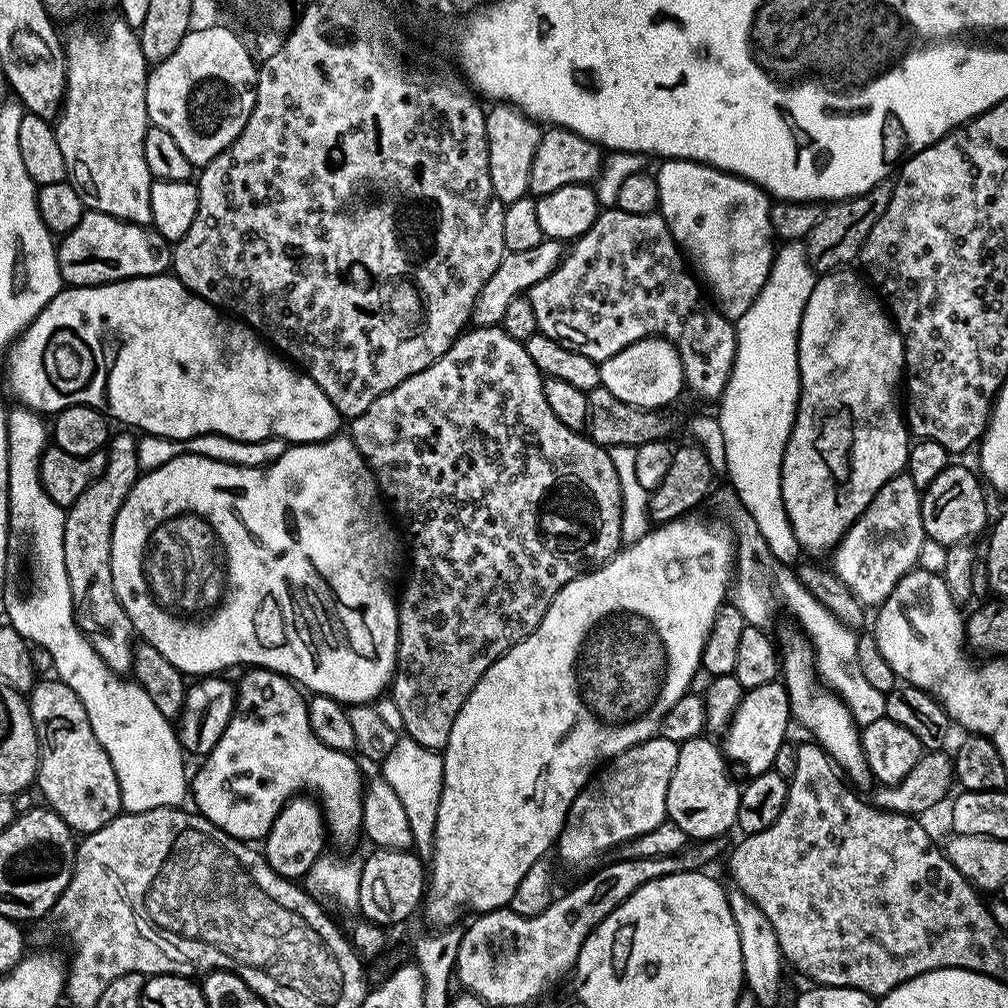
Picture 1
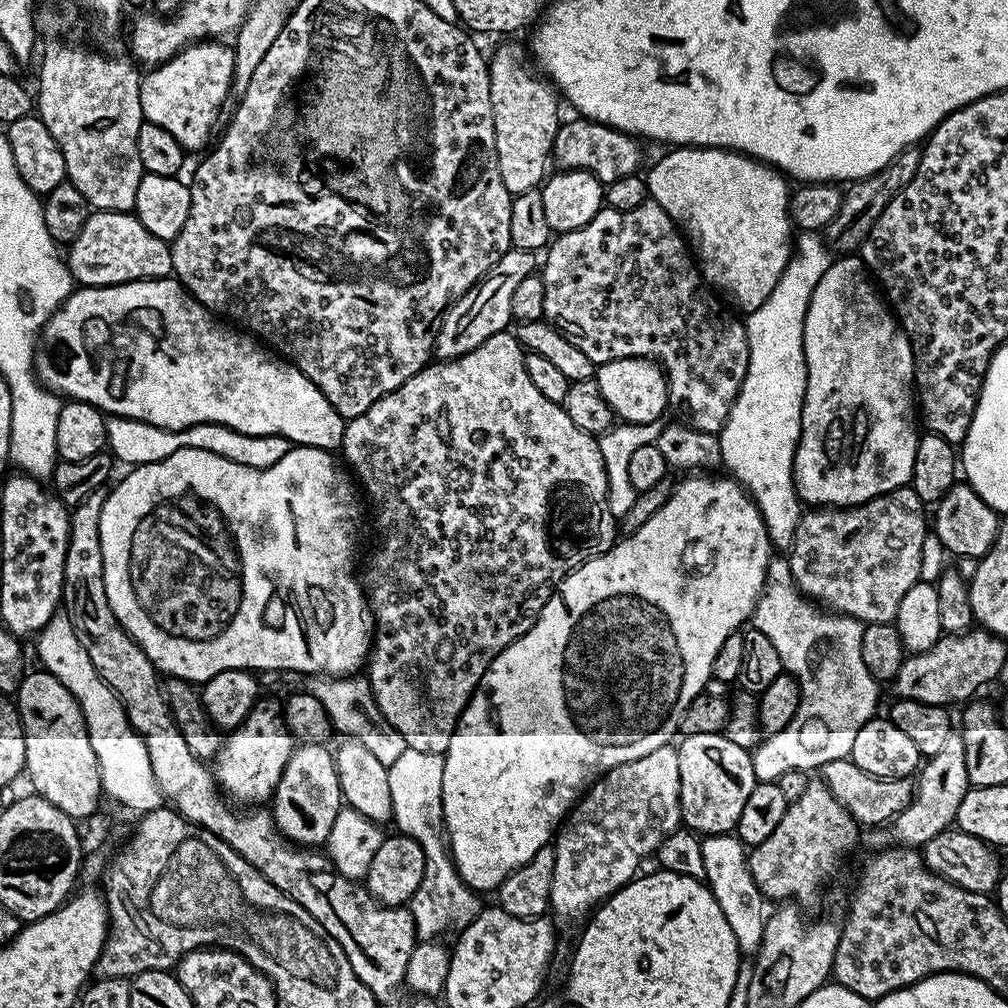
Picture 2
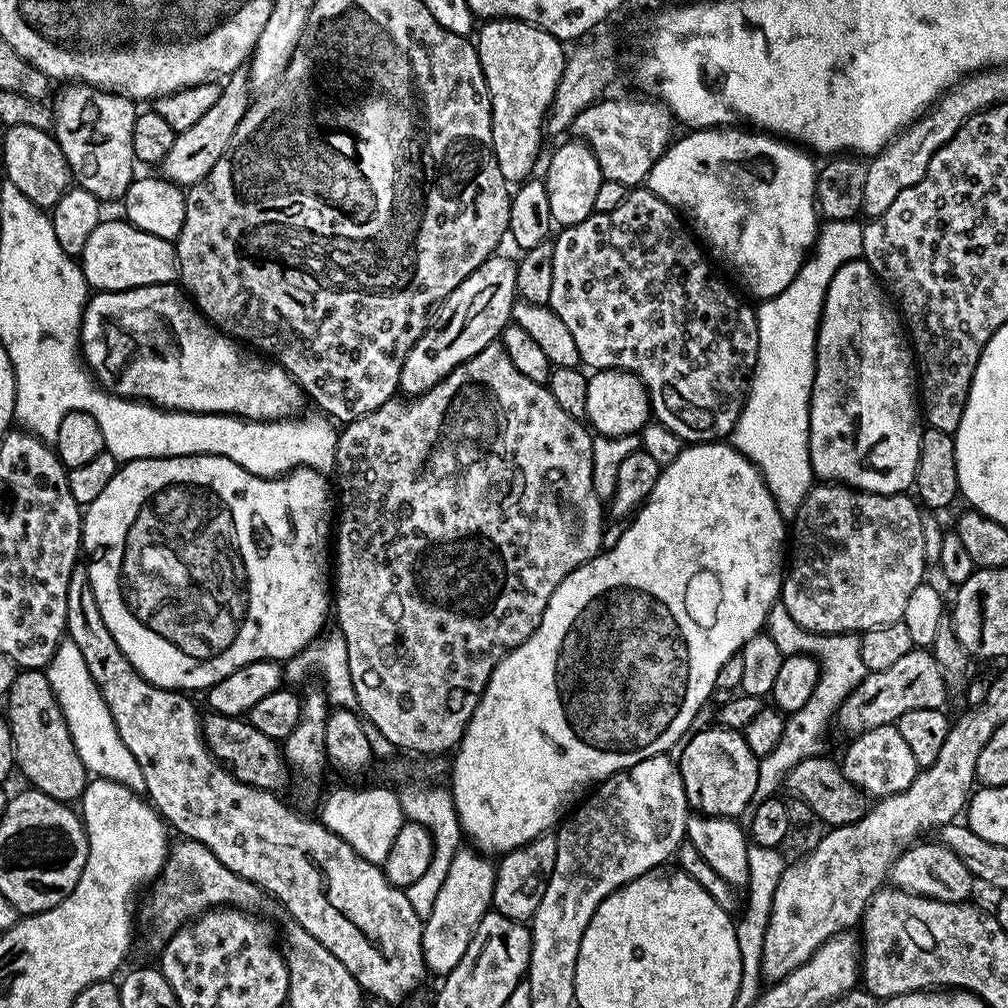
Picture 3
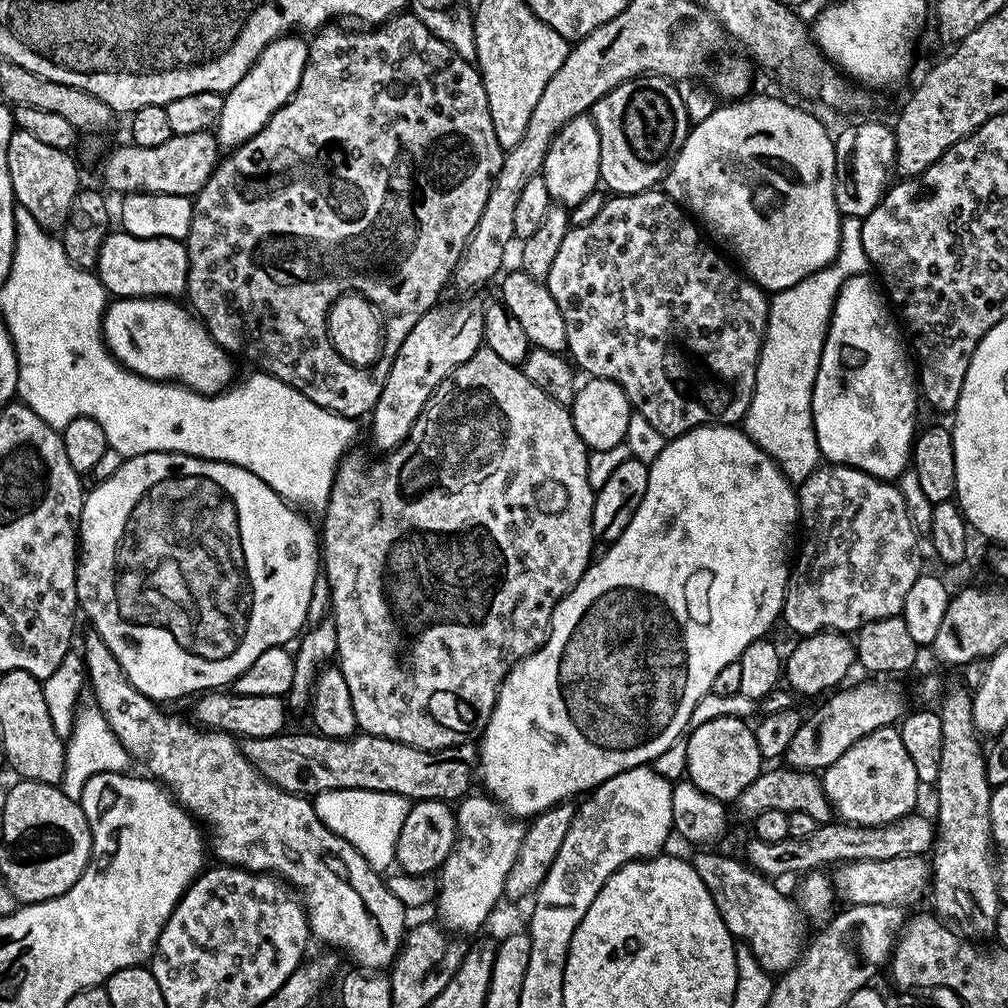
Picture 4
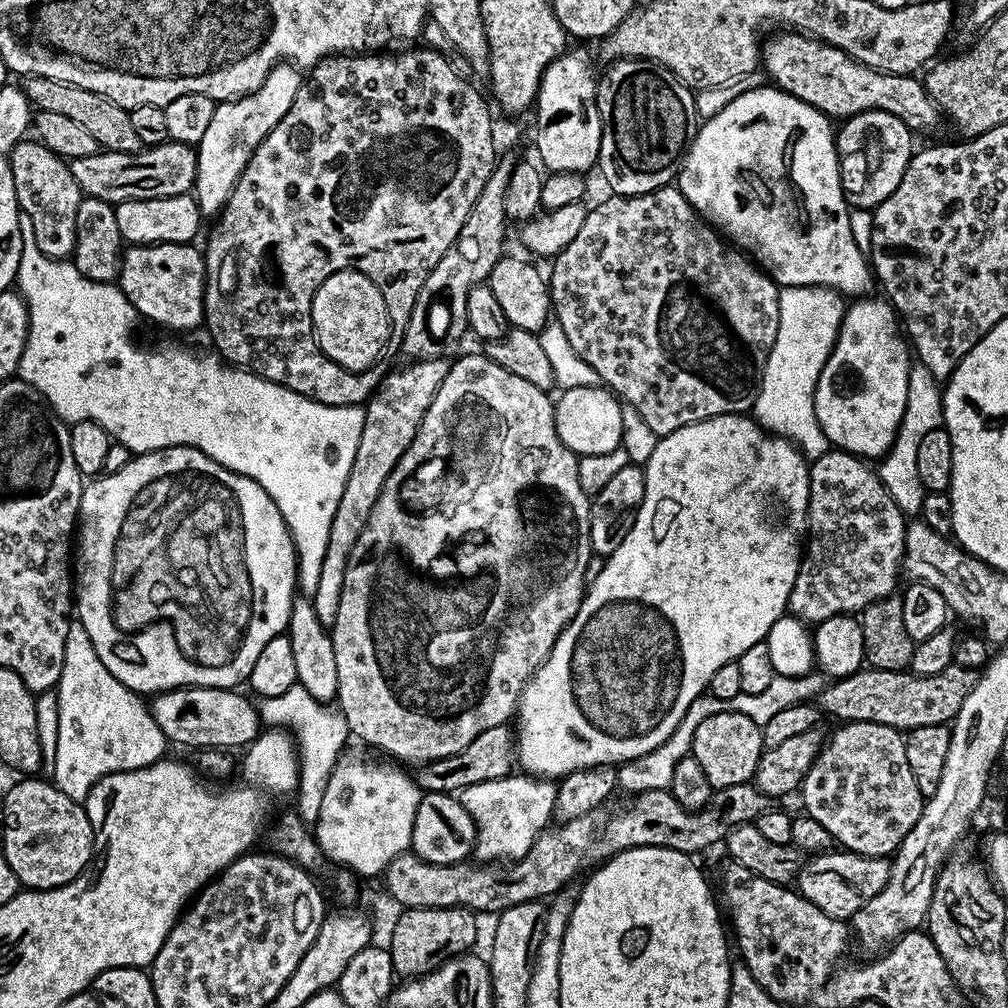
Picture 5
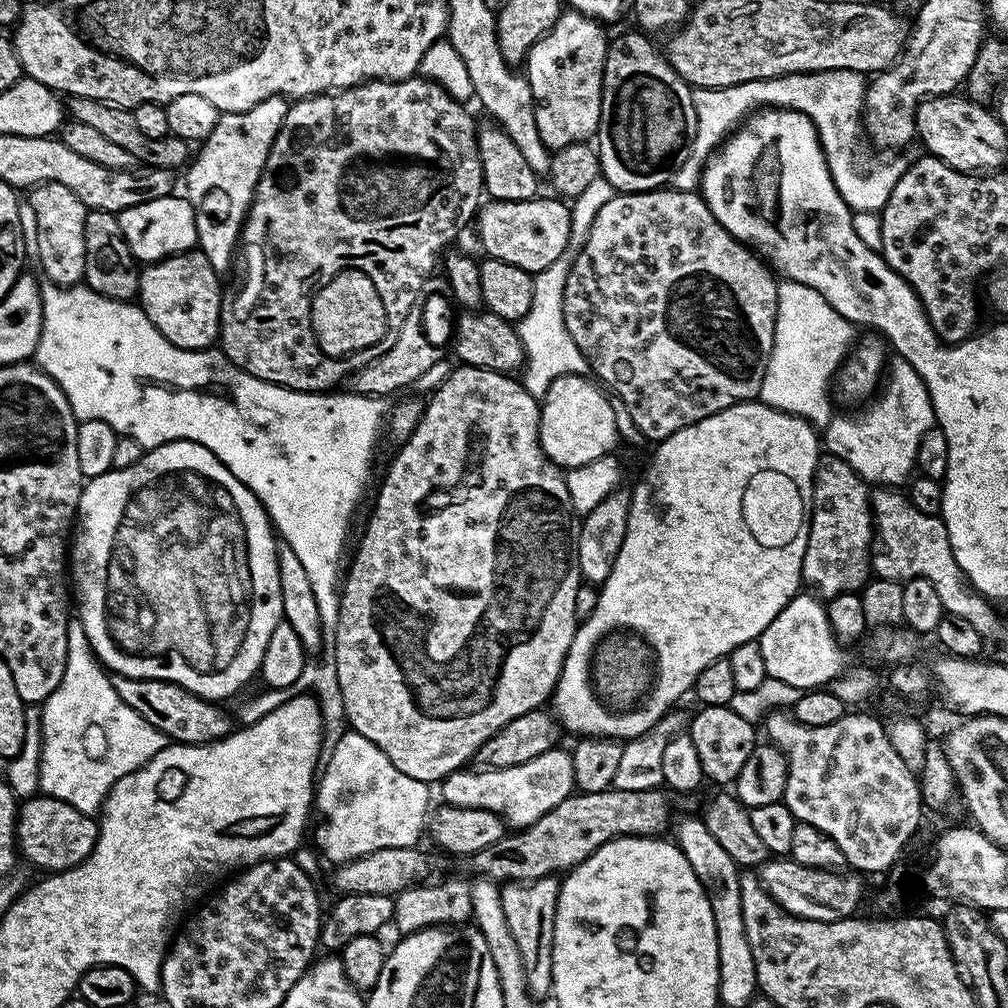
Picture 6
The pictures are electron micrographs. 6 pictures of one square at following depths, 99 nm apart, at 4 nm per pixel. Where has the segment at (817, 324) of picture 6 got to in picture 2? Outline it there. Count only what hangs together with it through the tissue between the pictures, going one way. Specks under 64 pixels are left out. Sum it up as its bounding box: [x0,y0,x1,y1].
[718,232,830,550]

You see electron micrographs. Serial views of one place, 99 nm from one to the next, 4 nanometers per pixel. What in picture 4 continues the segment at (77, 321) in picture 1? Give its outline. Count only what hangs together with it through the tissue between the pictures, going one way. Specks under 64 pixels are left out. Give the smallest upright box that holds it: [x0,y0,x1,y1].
[104,296,233,396]

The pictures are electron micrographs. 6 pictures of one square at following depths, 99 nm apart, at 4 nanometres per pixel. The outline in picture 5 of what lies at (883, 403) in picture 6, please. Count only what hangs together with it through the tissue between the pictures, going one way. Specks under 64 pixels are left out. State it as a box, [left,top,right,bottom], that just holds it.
[878,363,944,517]

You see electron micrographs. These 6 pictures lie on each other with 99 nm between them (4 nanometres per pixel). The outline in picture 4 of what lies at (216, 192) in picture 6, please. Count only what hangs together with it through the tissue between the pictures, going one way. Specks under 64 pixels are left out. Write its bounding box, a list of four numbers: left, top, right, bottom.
[214,34,309,149]

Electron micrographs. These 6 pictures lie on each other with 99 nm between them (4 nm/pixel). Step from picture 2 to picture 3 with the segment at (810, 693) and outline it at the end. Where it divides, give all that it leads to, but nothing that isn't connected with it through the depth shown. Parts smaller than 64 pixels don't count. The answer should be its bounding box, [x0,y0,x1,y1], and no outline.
[766,602,869,774]

